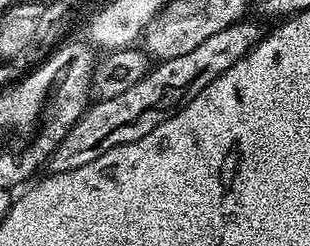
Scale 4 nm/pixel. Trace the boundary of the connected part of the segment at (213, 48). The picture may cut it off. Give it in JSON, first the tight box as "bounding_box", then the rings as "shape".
{"bounding_box":[47,20,263,174],"shape":[[[242,20],[223,28],[223,32],[215,32],[215,36],[207,36],[203,44],[195,44],[192,52],[187,52],[184,56],[175,56],[166,62],[157,62],[149,69],[145,76],[137,84],[122,92],[119,96],[112,96],[110,99],[97,100],[90,105],[89,109],[81,119],[67,132],[67,136],[55,148],[55,152],[50,156],[47,166],[50,171],[62,174],[71,172],[75,168],[83,168],[83,164],[91,164],[103,152],[107,152],[116,146],[137,142],[147,132],[159,128],[163,120],[167,120],[211,80],[223,76],[227,68],[239,64],[247,52],[251,52],[257,47],[257,43],[263,37],[263,29],[257,22]]]}

